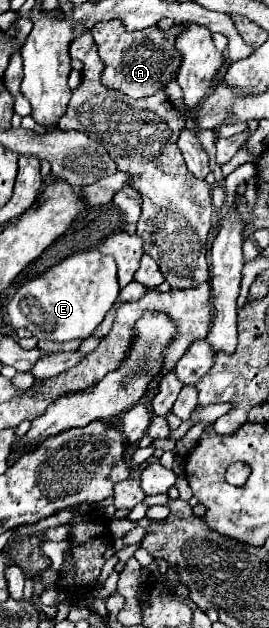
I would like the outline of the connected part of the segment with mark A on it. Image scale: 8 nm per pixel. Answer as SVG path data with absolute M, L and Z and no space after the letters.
M111 19L95 25L91 33L99 47L99 57L105 63L101 73L101 83L105 87L121 91L133 99L141 99L165 89L167 83L177 77L181 67L181 53L175 49L175 39L179 33L183 33L181 25L173 25L167 31L155 25L141 31L127 31L119 19Z

